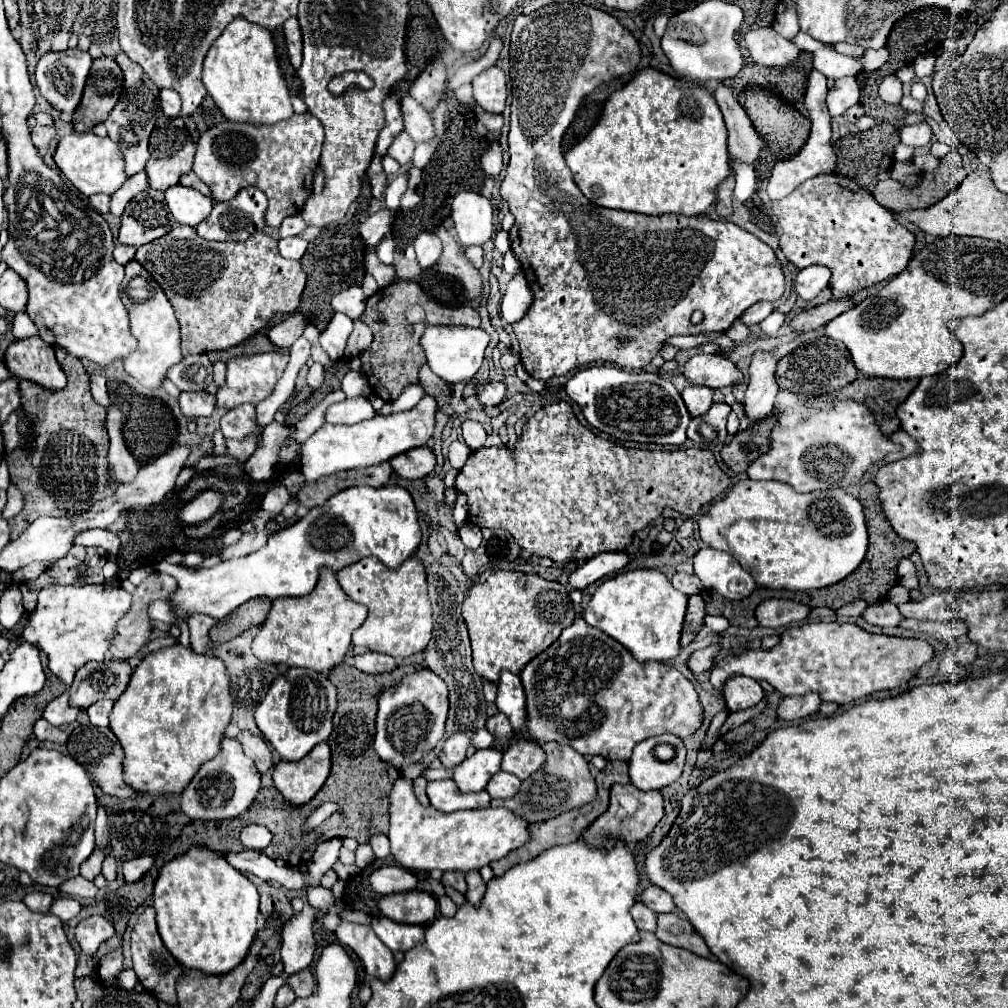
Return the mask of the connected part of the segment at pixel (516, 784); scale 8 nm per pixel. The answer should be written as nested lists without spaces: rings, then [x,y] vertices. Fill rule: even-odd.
[[[499,771],[491,777],[491,781],[487,783],[485,791],[491,795],[491,797],[499,797],[499,799],[509,799],[513,797],[521,787],[521,779],[517,779],[515,775],[511,773],[505,773],[505,771]]]

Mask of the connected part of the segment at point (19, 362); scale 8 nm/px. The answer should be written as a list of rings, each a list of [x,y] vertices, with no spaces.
[[[39,337],[15,339],[5,351],[7,369],[31,383],[49,391],[61,391],[67,385],[67,377],[55,359],[53,345],[47,345]]]

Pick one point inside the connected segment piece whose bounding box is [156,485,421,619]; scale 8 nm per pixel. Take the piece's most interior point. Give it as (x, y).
(361, 521)

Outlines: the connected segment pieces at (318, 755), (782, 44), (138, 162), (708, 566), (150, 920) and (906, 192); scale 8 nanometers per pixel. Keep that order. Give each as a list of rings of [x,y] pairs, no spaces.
[[[323,743],[323,745],[315,745],[315,749],[311,753],[307,753],[307,757],[303,757],[303,761],[275,763],[273,765],[273,783],[279,789],[279,793],[285,797],[285,801],[289,801],[291,805],[303,805],[309,799],[313,799],[315,793],[323,787],[329,771],[331,771],[331,749],[327,743]]]
[[[759,27],[743,35],[745,47],[757,65],[781,67],[797,59],[801,53],[791,41],[781,37],[773,27]]]
[[[123,51],[115,55],[115,61],[119,63],[123,75],[125,75],[125,87],[123,87],[123,97],[115,105],[115,109],[109,113],[109,119],[105,121],[107,133],[113,141],[119,143],[123,159],[125,159],[125,173],[127,177],[139,173],[145,169],[145,163],[149,159],[149,135],[155,127],[157,117],[161,115],[159,107],[159,87],[143,73],[143,69],[133,63]]]
[[[703,547],[695,553],[693,567],[707,589],[727,599],[745,599],[755,589],[753,577],[725,551]]]
[[[145,907],[145,911],[139,915],[135,927],[133,927],[133,935],[131,935],[131,955],[133,955],[133,969],[139,977],[139,983],[147,989],[147,993],[151,993],[153,997],[169,1003],[169,1005],[177,1005],[177,995],[175,995],[175,983],[177,979],[183,975],[183,967],[171,957],[171,953],[165,949],[159,933],[157,933],[157,925],[155,925],[155,909],[153,907]]]
[[[951,149],[951,151],[941,159],[939,169],[935,169],[933,173],[925,171],[925,173],[921,175],[921,181],[919,181],[913,189],[905,187],[903,183],[899,183],[899,181],[895,181],[895,179],[883,179],[883,181],[879,181],[877,187],[873,189],[873,197],[875,197],[883,207],[887,207],[889,211],[895,211],[895,213],[897,213],[897,211],[903,211],[903,209],[923,209],[923,207],[929,207],[929,205],[937,203],[937,201],[943,199],[945,195],[949,195],[965,177],[967,177],[967,173],[965,173],[965,169],[963,169],[963,165],[961,165],[961,155],[959,155],[957,149]]]

